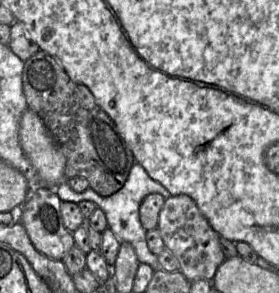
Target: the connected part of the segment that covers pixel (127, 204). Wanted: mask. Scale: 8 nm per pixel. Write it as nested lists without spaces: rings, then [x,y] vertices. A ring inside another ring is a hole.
[[[138,162],[131,168],[124,186],[111,196],[100,196],[90,187],[82,193],[76,193],[71,189],[68,182],[63,182],[54,190],[56,190],[56,194],[62,202],[73,202],[76,204],[81,201],[94,202],[105,213],[108,228],[112,230],[118,240],[121,242],[128,242],[134,247],[138,261],[140,263],[148,264],[154,270],[161,269],[159,268],[158,256],[154,255],[147,246],[146,230],[140,222],[139,208],[142,201],[149,194],[158,193],[162,195],[164,199],[168,199],[171,194],[164,186],[153,180]]]

